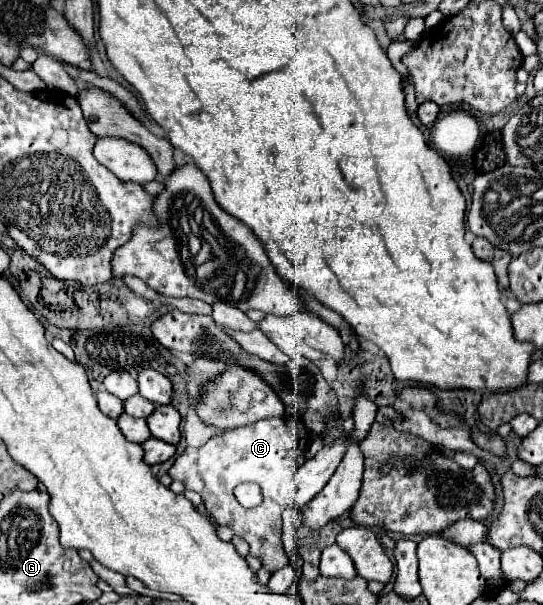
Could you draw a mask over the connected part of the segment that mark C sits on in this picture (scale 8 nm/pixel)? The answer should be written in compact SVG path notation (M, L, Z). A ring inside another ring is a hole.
M297 417L261 419L247 427L223 431L211 437L199 449L187 447L185 453L175 459L169 475L175 481L181 481L187 489L197 491L205 503L207 515L217 525L231 527L235 535L243 537L249 543L251 555L257 555L257 559L263 561L263 567L269 567L269 571L277 571L285 567L285 551L281 545L283 505L279 501L279 491L303 463L303 439L307 439L307 429ZM245 481L259 483L263 491L263 503L255 509L241 507L233 495L237 483Z

